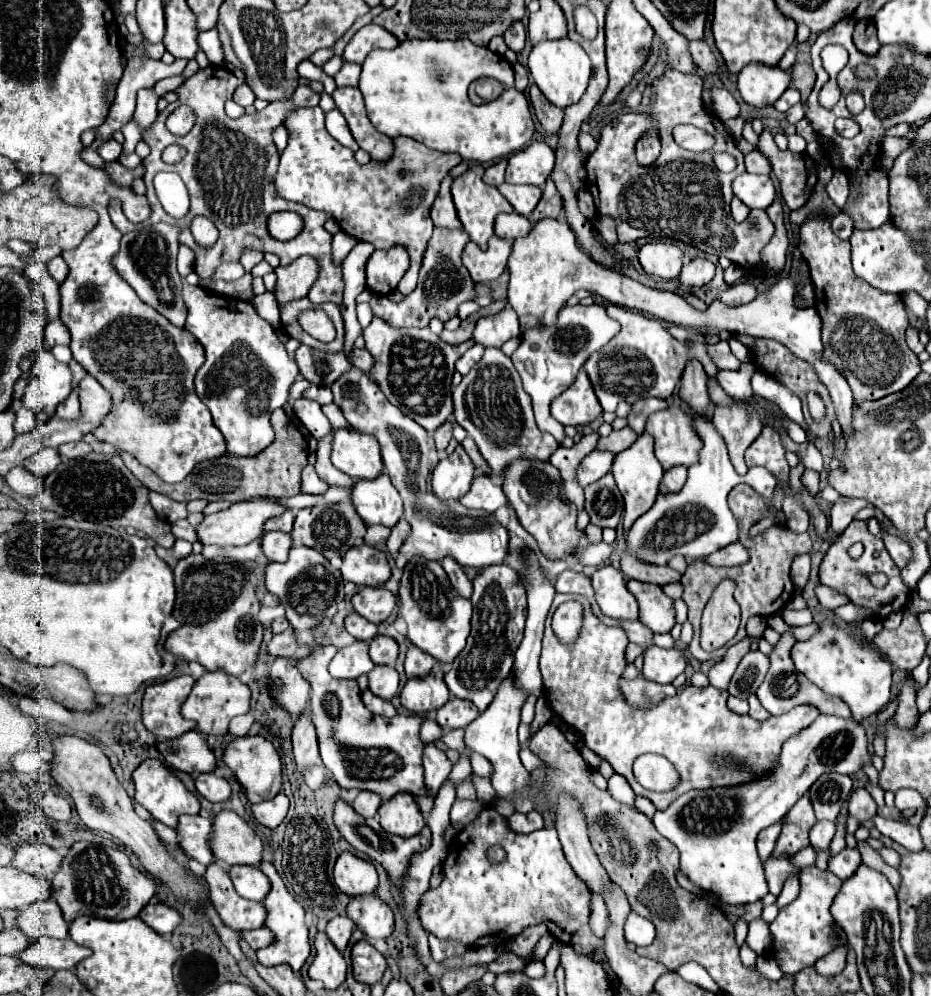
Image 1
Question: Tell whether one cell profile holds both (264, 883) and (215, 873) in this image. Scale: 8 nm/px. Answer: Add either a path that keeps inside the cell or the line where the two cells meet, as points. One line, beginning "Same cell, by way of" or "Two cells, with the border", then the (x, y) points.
Two cells, with the border (229, 867), (229, 873), (231, 874), (231, 879), (234, 883), (236, 892), (238, 892), (240, 896), (243, 896), (248, 900), (263, 902)

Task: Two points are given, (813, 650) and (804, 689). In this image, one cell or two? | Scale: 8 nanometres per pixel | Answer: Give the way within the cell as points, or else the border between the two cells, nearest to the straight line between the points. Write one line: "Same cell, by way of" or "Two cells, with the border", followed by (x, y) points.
Two cells, with the border (797, 642), (791, 651), (795, 667), (818, 686), (820, 690), (823, 690), (830, 696), (841, 698), (849, 706), (853, 719)

